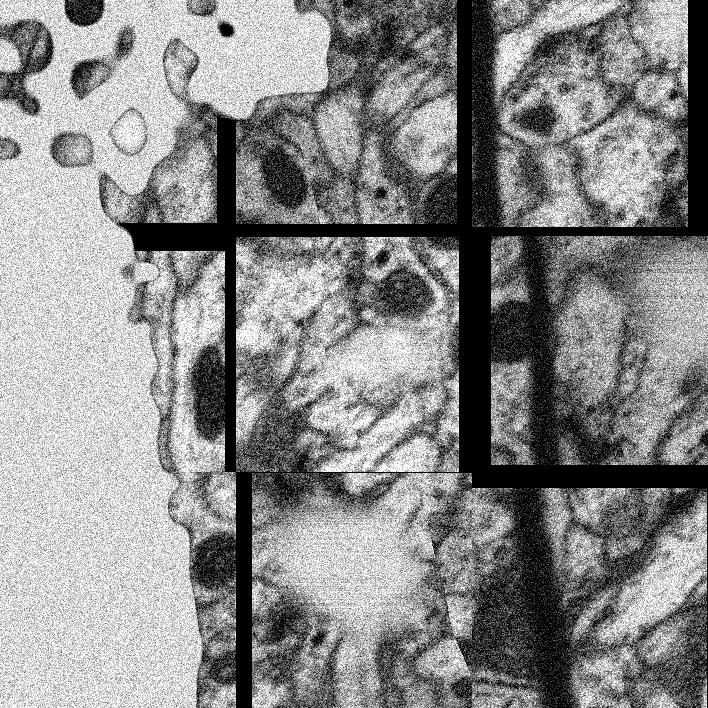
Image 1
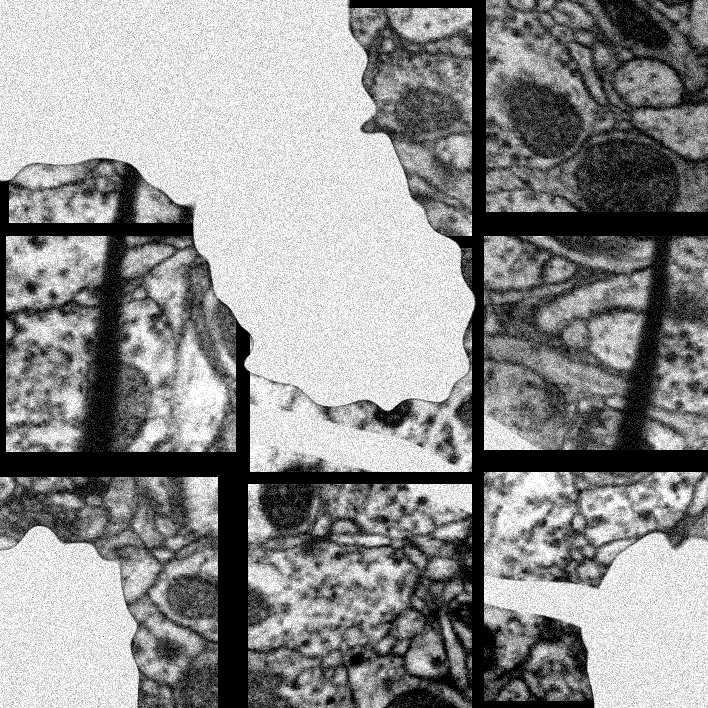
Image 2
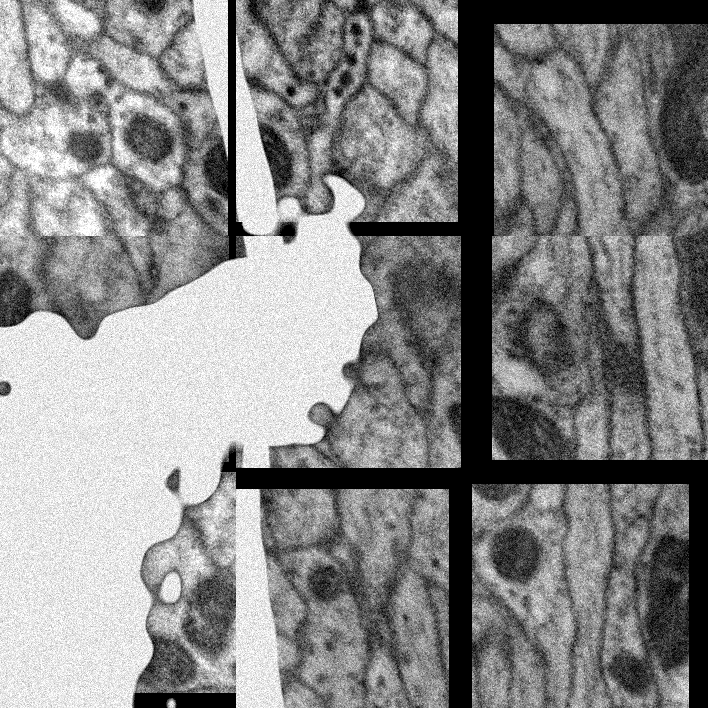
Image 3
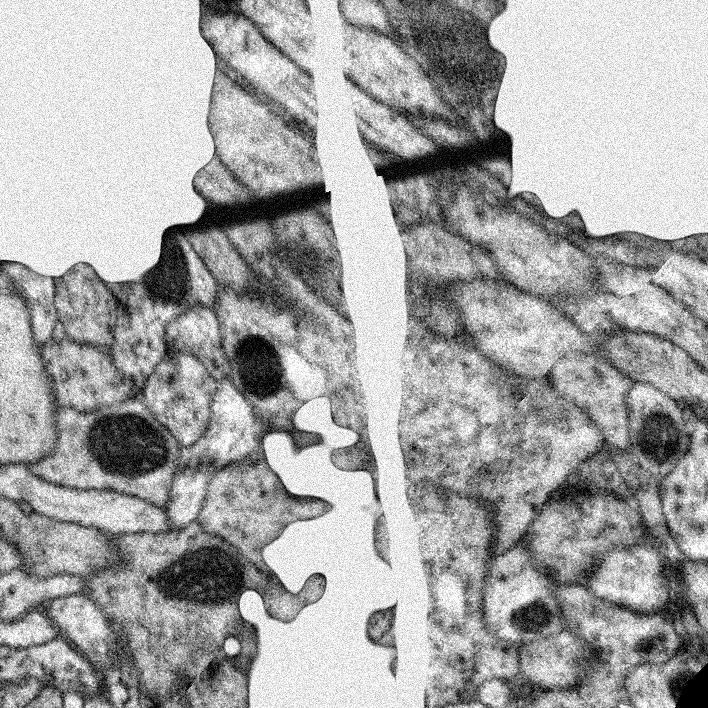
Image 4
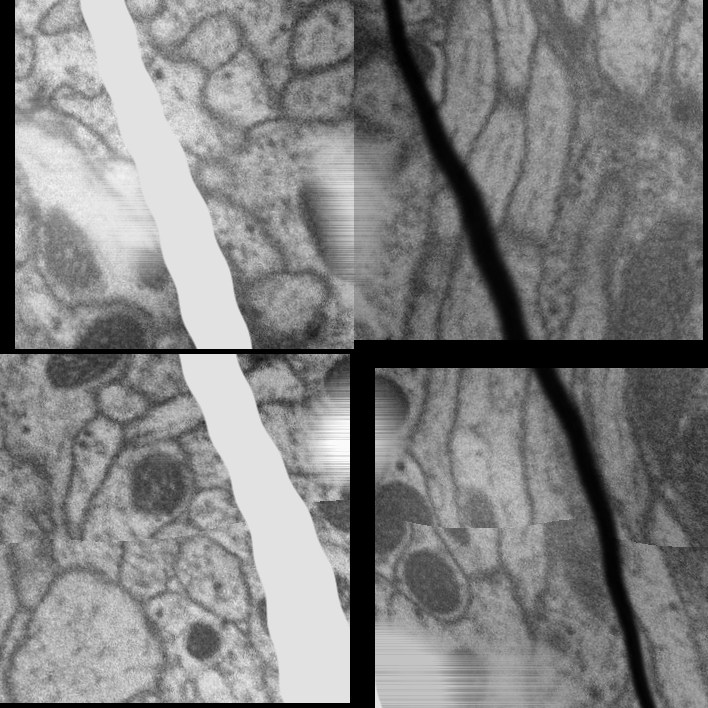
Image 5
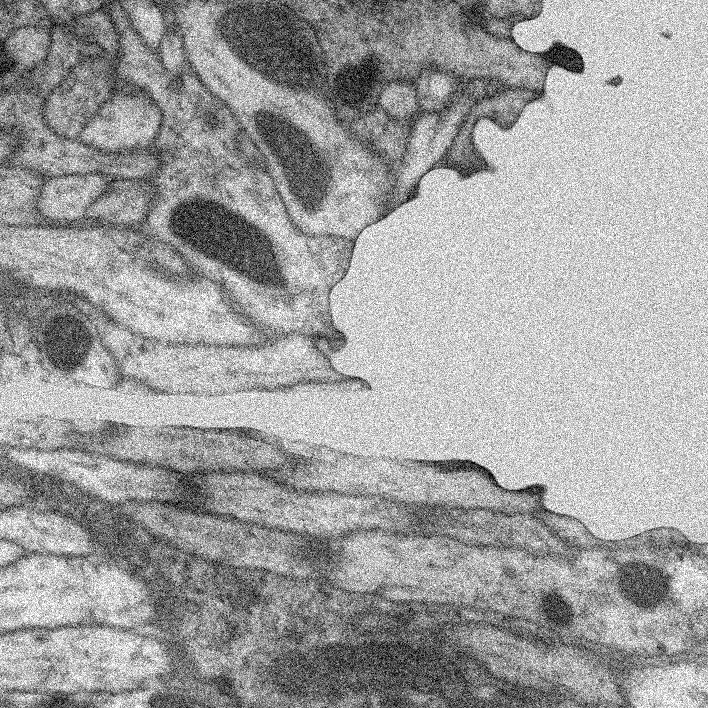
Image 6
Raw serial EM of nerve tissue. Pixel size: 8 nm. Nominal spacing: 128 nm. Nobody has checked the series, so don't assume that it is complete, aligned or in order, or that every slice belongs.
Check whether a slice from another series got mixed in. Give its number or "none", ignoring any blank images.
2

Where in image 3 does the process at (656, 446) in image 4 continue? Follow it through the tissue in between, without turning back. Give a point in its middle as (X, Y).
(403, 27)

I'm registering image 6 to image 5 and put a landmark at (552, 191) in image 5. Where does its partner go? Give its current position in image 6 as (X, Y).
(210, 553)

